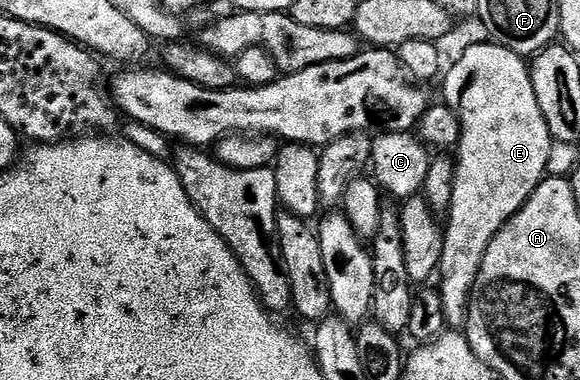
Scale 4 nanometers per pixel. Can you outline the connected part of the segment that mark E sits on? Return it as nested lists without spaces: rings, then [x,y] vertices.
[[[486,43],[465,49],[463,57],[451,69],[446,69],[447,77],[446,72],[442,77],[442,99],[457,114],[460,127],[457,145],[459,156],[454,157],[453,202],[445,220],[443,253],[437,276],[437,291],[443,303],[443,312],[447,315],[447,323],[451,326],[466,325],[467,304],[471,300],[471,291],[481,270],[485,250],[548,175],[547,163],[553,143],[545,114],[541,114],[541,106],[537,106],[537,94],[533,94],[528,61],[500,44]]]

